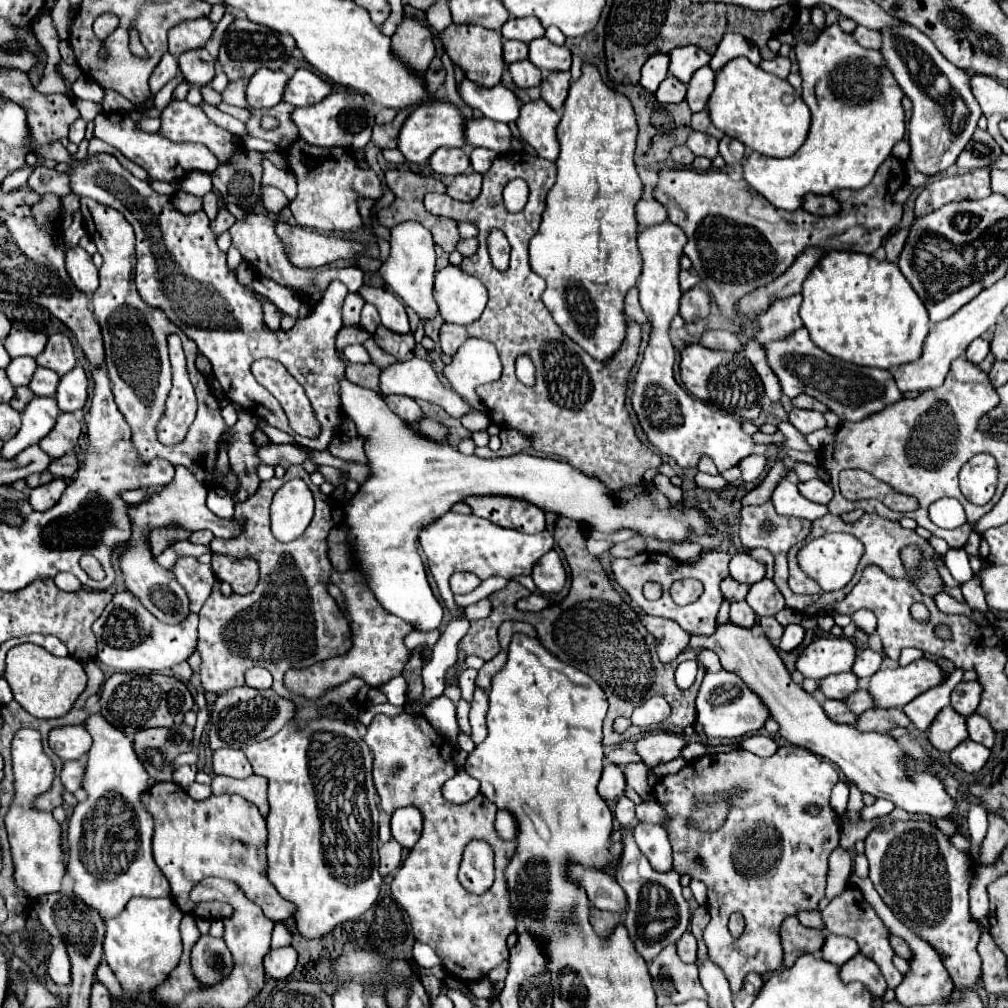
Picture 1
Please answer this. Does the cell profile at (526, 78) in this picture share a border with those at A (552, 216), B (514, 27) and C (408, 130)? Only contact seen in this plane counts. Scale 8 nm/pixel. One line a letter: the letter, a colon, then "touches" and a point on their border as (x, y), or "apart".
A: apart
B: apart
C: apart

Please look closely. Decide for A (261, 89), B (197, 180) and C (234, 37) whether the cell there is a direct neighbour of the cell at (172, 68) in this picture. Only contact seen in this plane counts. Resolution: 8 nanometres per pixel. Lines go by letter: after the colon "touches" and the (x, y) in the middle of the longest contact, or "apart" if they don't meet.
A: apart
B: apart
C: apart

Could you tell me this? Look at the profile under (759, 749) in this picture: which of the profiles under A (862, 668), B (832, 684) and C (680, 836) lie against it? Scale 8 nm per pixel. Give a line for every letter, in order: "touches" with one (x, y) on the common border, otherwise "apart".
A: apart
B: apart
C: touches (758, 755)

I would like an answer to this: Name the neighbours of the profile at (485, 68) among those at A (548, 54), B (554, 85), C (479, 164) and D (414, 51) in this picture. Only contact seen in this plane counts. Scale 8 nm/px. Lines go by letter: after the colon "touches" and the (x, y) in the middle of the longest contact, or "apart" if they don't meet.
A: apart
B: apart
C: apart
D: touches (422, 23)

